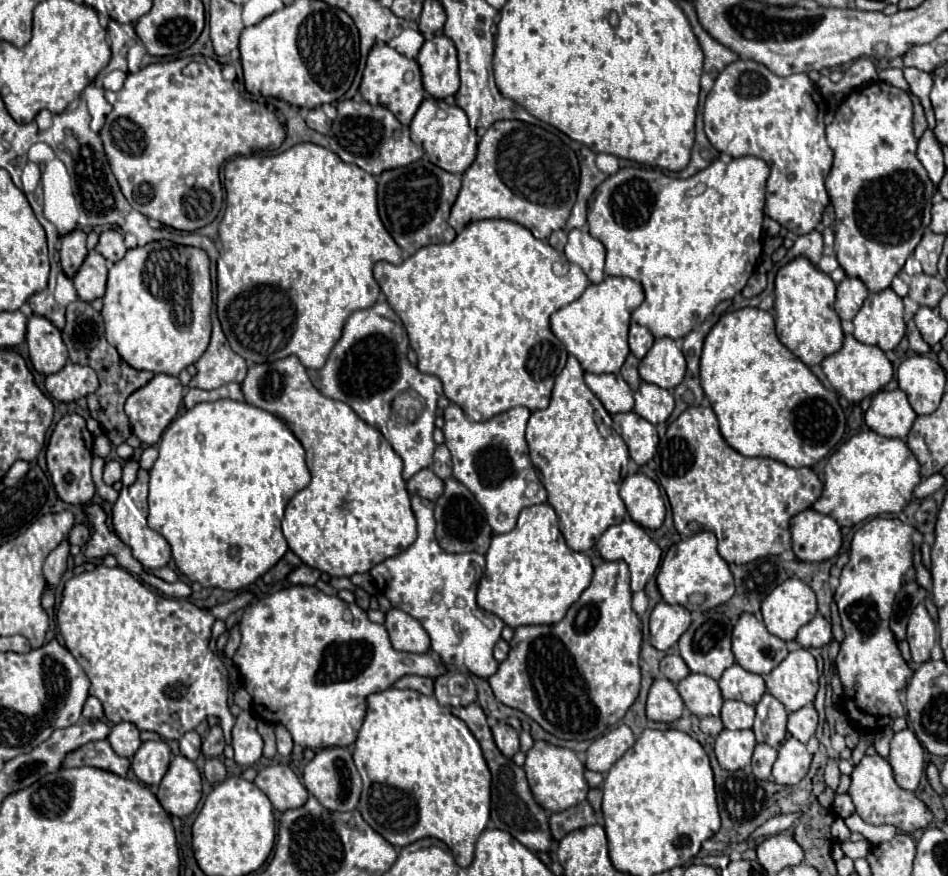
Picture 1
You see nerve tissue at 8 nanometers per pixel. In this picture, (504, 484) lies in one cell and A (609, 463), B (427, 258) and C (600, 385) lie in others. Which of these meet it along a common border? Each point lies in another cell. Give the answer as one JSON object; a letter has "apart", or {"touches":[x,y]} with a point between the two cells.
{"A":{"touches":[531,460]},"B":{"touches":[493,416]},"C":"apart"}

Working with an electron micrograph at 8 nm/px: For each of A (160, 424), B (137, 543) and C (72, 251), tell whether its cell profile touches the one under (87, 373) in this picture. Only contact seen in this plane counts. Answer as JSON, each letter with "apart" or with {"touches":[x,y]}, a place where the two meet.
{"A":"apart","B":"apart","C":"apart"}

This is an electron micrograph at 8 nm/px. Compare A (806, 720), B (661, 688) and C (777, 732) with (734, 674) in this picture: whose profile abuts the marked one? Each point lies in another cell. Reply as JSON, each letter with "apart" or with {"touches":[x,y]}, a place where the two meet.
{"A":"apart","B":"apart","C":{"touches":[760,699]}}

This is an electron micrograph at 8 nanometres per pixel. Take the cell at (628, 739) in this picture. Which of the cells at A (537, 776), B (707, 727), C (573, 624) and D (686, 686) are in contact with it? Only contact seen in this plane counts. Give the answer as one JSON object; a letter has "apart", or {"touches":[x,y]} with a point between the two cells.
{"A":{"touches":[583,762]},"B":"apart","C":{"touches":[606,731]},"D":"apart"}

